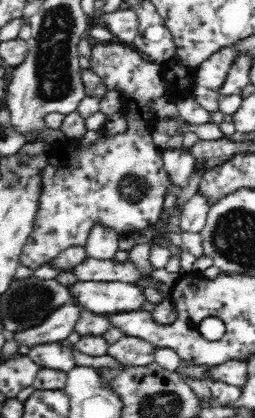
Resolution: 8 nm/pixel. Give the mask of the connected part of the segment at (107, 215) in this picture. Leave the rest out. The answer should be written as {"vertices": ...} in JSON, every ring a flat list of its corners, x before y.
{"vertices":[[100,42,91,47,90,68,98,74,108,90,120,90,125,98,130,122,126,132,101,134,96,144,82,144,69,136,57,145,46,145,47,164,39,170,39,194,33,228,21,250,20,264,31,269,47,263,69,246,86,247,91,230,103,225,115,230,119,236,130,236,145,228,154,227,162,214,166,192,173,190,171,181,161,165,162,151,152,139,156,124,153,111,149,111,145,100,165,95,163,79,159,75,159,64,147,60,136,48,121,42]]}

